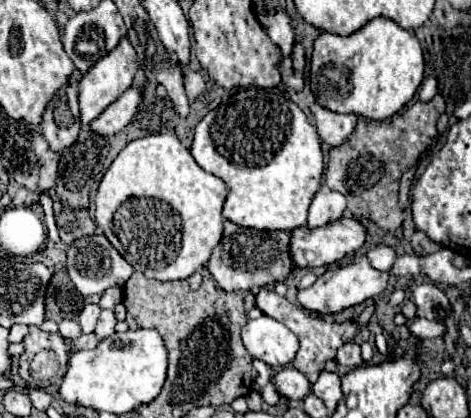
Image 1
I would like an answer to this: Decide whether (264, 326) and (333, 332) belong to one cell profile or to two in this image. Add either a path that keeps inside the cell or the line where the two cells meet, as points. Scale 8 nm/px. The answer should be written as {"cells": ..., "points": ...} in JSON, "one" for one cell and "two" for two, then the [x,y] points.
{"cells":"two","points":[[264,314],[286,325],[298,337],[300,347],[292,363]]}

